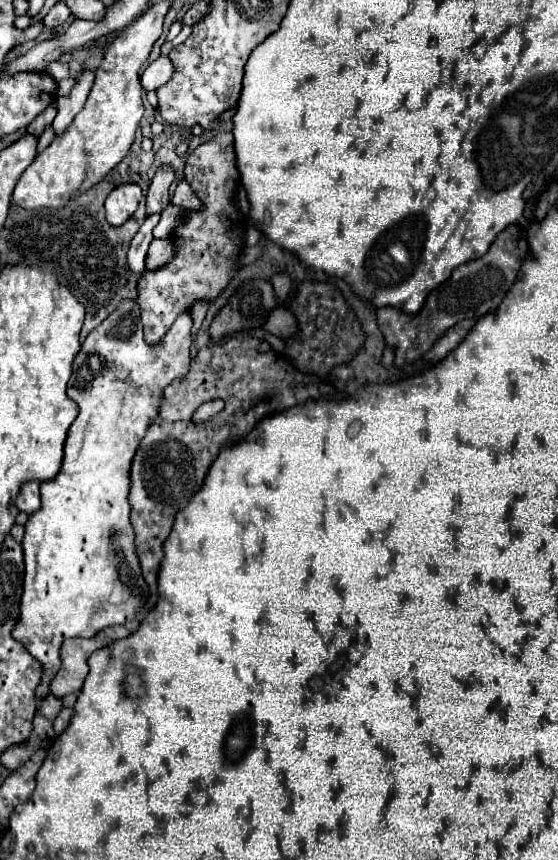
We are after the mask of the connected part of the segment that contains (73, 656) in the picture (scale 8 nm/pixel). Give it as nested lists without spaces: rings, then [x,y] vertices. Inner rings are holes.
[[[113,626],[105,628],[93,638],[69,638],[63,642],[61,648],[61,660],[63,666],[51,680],[51,694],[55,698],[63,698],[67,694],[79,694],[83,688],[83,682],[89,674],[87,658],[109,644],[113,644],[119,638],[127,638],[129,630],[125,626]]]

